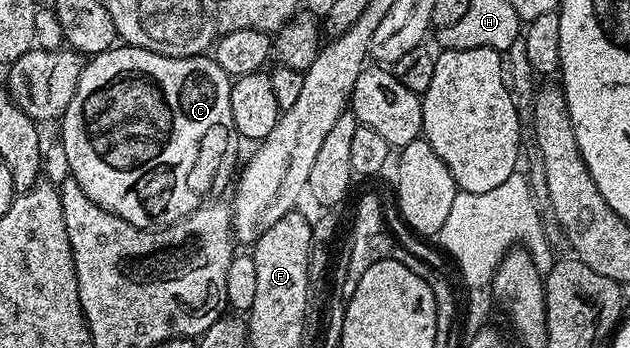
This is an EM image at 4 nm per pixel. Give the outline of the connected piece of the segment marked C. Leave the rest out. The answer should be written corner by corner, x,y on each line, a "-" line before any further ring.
115,46
101,52
98,56
89,57
85,61
80,82
76,86
76,94
72,94
72,102
68,102
68,110
60,117
62,124
62,152
66,155
66,164
70,167
69,175
78,183
80,190
96,202
104,210
124,218
124,222
132,222
137,228
160,228
176,223
180,218
192,214
211,197
218,198
226,187
232,184
235,175
234,163
238,160
238,144
240,137
232,122
232,98
230,97
231,77
209,55
194,57
165,57
164,54
153,53
152,50
129,46

